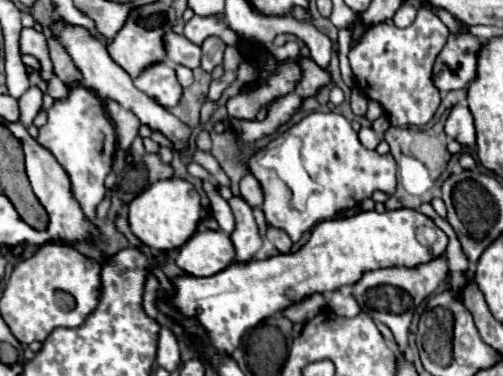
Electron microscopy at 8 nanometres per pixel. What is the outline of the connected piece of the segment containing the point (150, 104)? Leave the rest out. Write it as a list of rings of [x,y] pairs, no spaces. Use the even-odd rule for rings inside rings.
[[[56,20],[50,24],[50,32],[52,36],[56,36],[62,44],[62,48],[70,54],[70,58],[74,60],[74,66],[80,70],[82,74],[82,82],[86,88],[90,88],[90,92],[94,92],[98,98],[110,98],[116,100],[120,106],[132,110],[142,124],[148,124],[152,130],[162,132],[164,136],[168,136],[174,142],[174,150],[186,150],[188,146],[188,138],[190,138],[190,128],[186,124],[182,124],[174,114],[170,114],[166,108],[162,108],[158,102],[154,102],[152,98],[148,98],[144,92],[140,92],[138,88],[134,88],[132,78],[110,58],[110,54],[106,52],[106,44],[98,38],[92,36],[90,30],[82,28],[82,26],[74,26],[68,24],[66,20]]]

